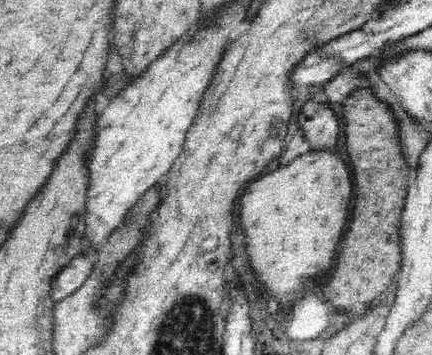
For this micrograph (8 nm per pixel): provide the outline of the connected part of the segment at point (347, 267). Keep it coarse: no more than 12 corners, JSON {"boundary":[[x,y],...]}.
{"boundary":[[368,88],[344,102],[352,221],[320,293],[372,305],[404,259],[411,166]]}

